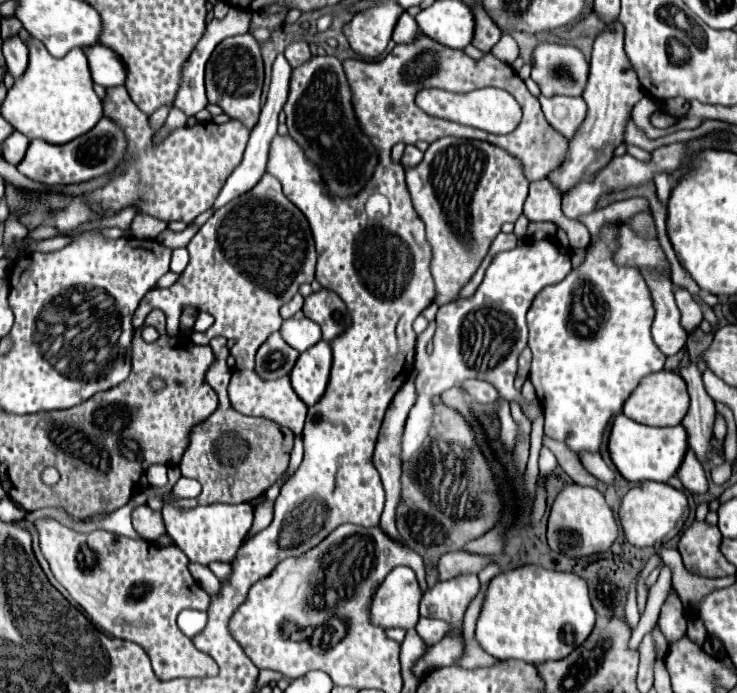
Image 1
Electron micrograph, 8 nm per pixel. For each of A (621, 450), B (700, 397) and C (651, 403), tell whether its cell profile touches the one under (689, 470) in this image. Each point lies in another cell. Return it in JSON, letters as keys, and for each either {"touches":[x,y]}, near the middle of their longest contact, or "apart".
{"A":{"touches":[681,461]},"B":{"touches":[695,454]},"C":"apart"}

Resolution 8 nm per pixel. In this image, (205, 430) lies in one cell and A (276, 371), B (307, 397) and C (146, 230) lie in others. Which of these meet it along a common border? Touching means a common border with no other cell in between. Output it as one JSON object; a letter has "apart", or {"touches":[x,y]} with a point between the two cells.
{"A":"apart","B":"apart","C":"apart"}

